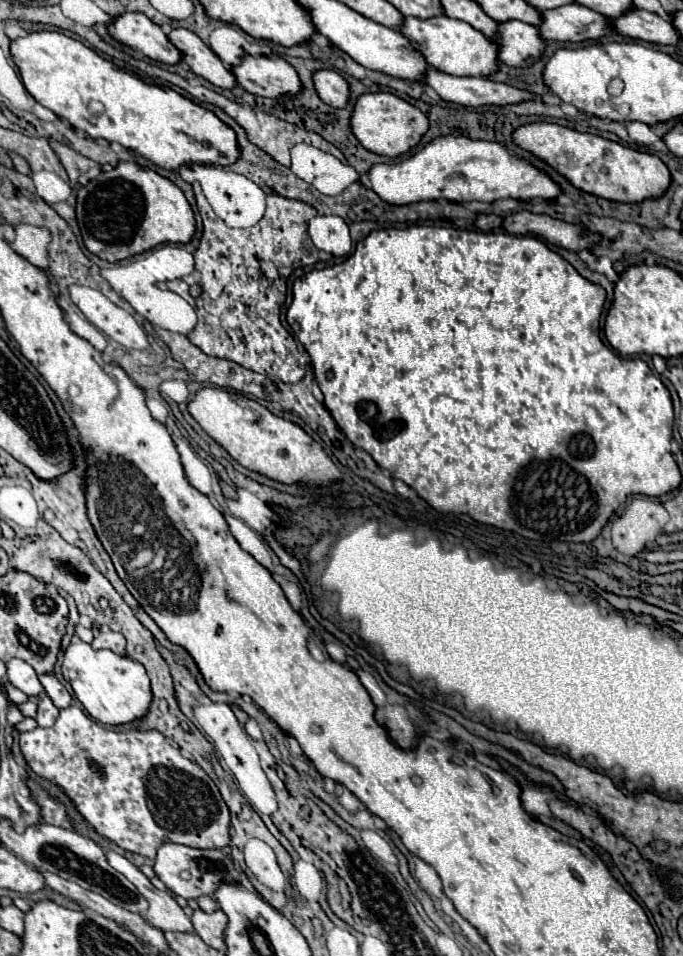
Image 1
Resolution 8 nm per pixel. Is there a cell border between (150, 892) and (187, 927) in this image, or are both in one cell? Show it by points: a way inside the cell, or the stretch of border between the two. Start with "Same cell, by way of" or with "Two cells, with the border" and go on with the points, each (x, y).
Same cell, by way of (164, 914)

